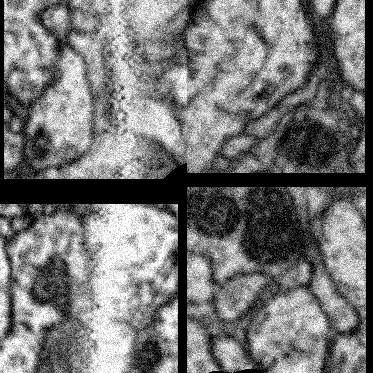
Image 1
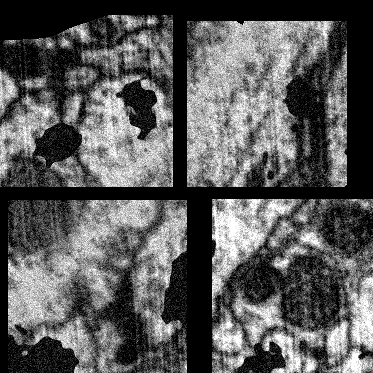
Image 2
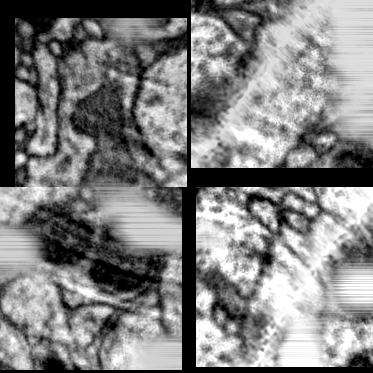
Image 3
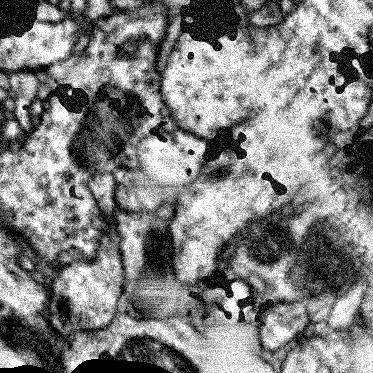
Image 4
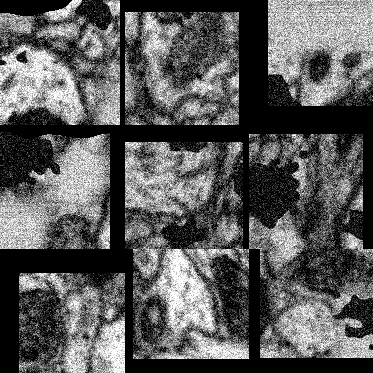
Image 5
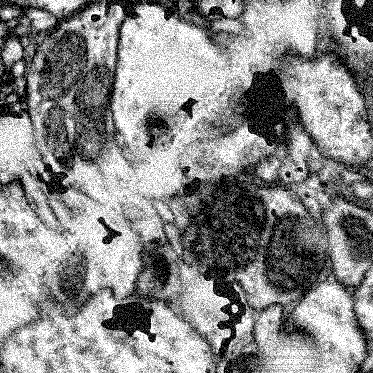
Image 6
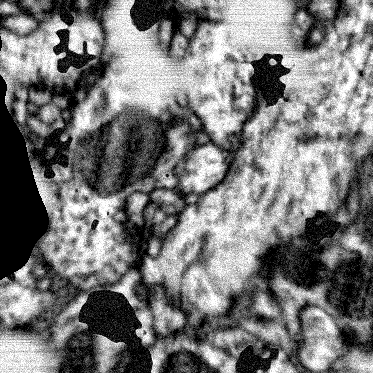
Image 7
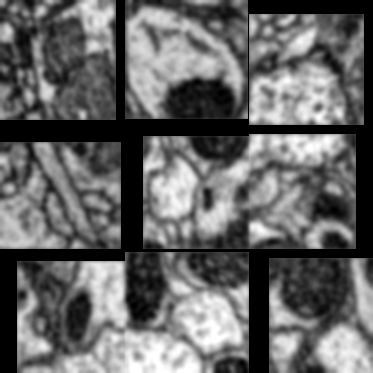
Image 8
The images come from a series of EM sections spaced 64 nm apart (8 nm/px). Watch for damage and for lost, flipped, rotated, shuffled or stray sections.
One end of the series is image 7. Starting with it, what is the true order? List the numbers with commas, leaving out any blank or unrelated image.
7, 2, 4, 1, 3, 5, 8, 6

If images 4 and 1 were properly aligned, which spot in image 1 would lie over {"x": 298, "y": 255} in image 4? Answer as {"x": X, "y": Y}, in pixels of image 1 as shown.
{"x": 250, "y": 224}

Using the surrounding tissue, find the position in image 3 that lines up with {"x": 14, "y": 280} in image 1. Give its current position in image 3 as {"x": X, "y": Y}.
{"x": 63, "y": 100}

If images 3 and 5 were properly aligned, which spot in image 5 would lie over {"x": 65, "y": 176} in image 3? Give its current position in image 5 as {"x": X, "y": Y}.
{"x": 144, "y": 55}

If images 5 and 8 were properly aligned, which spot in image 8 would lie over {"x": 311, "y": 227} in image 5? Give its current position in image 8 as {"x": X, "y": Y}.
{"x": 348, "y": 57}

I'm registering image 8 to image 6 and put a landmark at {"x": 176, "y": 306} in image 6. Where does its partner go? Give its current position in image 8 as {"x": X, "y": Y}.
{"x": 164, "y": 318}

